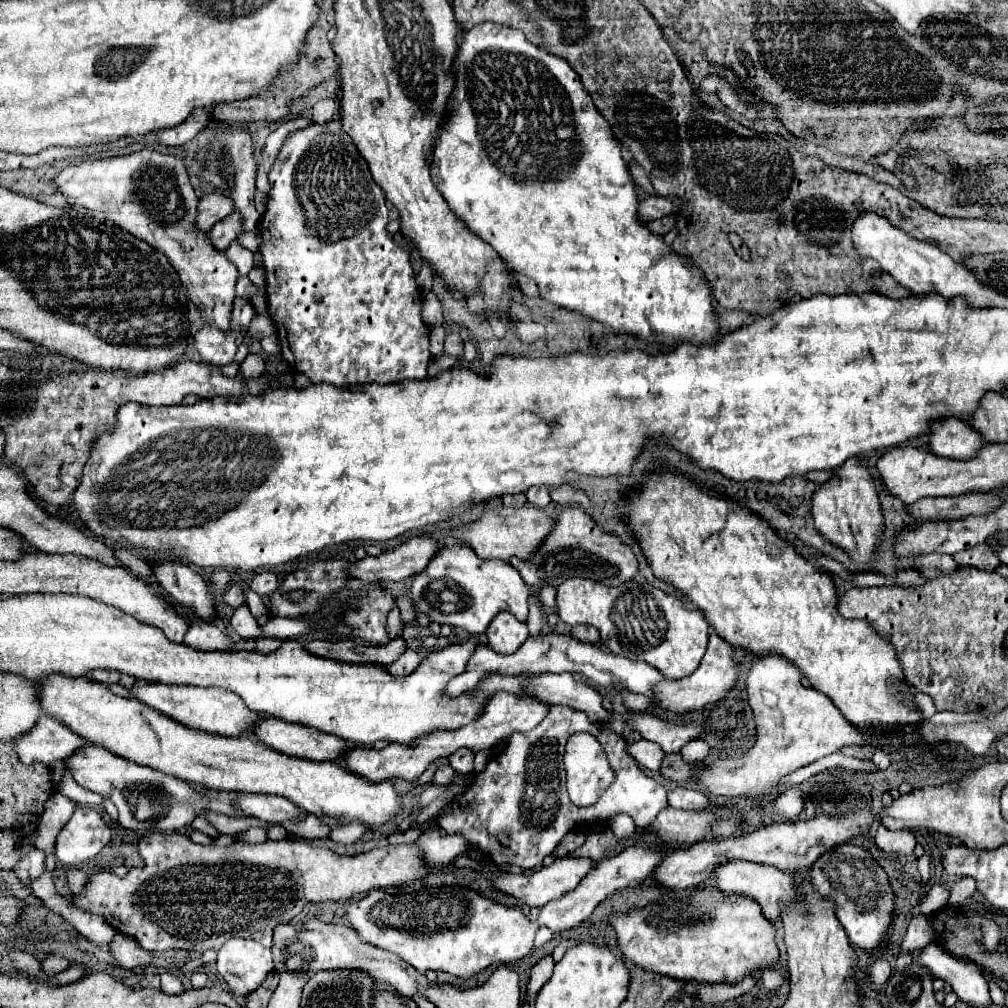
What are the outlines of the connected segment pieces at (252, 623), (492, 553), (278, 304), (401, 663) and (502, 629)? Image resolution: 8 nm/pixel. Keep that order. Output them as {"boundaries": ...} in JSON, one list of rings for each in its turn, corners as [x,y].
{"boundaries":[[[[246,604],[234,610],[234,614],[232,614],[232,618],[230,618],[230,626],[232,626],[244,640],[260,634],[260,626],[256,624],[256,618],[250,614],[250,610],[248,610]]],[[[500,506],[500,508],[486,510],[482,514],[482,518],[472,522],[472,524],[452,528],[450,534],[454,538],[458,538],[460,542],[468,544],[470,548],[474,548],[474,552],[480,558],[488,558],[488,560],[496,558],[496,560],[508,562],[512,556],[528,558],[540,546],[540,542],[550,534],[552,524],[554,524],[552,516],[548,516],[542,508],[536,508],[536,506],[522,506],[522,508]]],[[[332,120],[326,124],[314,124],[308,126],[306,130],[300,130],[286,138],[272,170],[270,170],[270,200],[266,214],[260,218],[260,234],[262,234],[262,258],[264,258],[264,268],[266,268],[266,294],[268,294],[268,312],[276,324],[278,330],[278,340],[282,348],[284,360],[300,374],[310,378],[312,384],[326,382],[332,386],[348,386],[348,384],[392,384],[400,380],[424,380],[428,364],[432,360],[430,354],[430,330],[422,322],[422,296],[418,292],[410,262],[408,262],[408,252],[398,248],[392,242],[392,236],[386,230],[388,224],[388,208],[386,208],[386,196],[382,188],[374,182],[366,160],[358,154],[352,138],[342,130],[340,120]]],[[[408,648],[406,654],[402,654],[398,658],[398,662],[392,662],[392,666],[388,666],[388,670],[390,670],[390,674],[404,676],[404,674],[410,674],[418,666],[418,662],[420,662],[420,656],[416,654],[416,650]]],[[[502,612],[496,614],[496,618],[490,622],[486,636],[488,636],[488,646],[492,646],[492,650],[496,650],[498,654],[512,654],[524,644],[524,640],[530,634],[524,622],[520,622],[516,616],[508,612]]]]}

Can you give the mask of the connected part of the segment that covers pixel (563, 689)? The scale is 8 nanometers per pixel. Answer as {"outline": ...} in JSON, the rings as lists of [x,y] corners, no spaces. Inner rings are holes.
{"outline":[[[540,674],[528,680],[526,692],[548,704],[566,704],[582,710],[592,722],[608,724],[610,710],[602,708],[602,696],[584,682],[576,682],[570,674]]]}

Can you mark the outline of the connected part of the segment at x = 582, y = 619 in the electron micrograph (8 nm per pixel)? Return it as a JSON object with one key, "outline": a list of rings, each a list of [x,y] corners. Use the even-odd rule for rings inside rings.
{"outline":[[[568,578],[558,586],[556,608],[560,620],[570,626],[586,624],[598,628],[600,642],[606,644],[612,654],[644,660],[670,680],[690,676],[706,652],[710,624],[704,614],[650,584],[614,596],[612,586],[588,578]]]}

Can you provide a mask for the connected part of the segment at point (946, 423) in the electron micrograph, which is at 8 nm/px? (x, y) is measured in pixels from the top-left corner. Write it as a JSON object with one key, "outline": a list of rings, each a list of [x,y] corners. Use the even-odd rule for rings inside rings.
{"outline":[[[944,418],[932,424],[930,448],[938,456],[970,460],[984,444],[984,436],[978,430],[974,430],[968,420]]]}

